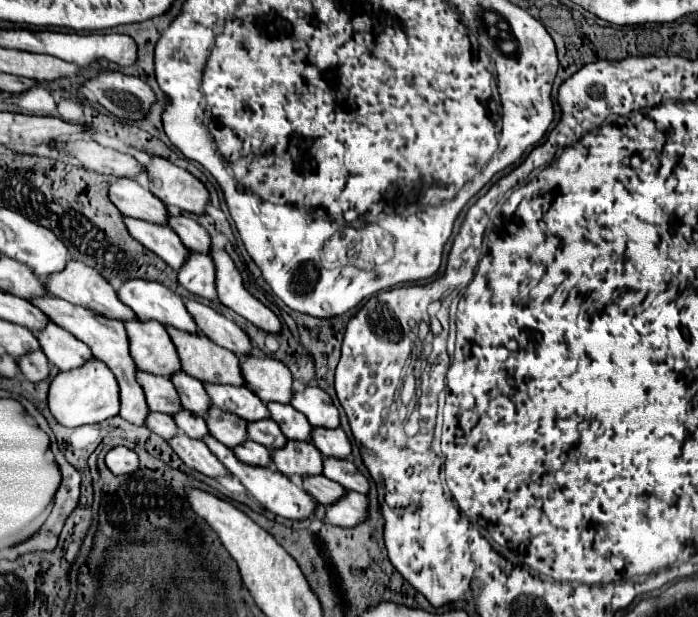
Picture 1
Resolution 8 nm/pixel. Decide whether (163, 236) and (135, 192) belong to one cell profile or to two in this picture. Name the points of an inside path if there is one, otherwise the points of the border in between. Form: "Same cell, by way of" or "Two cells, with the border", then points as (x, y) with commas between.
Two cells, with the border (124, 216), (140, 219), (143, 221), (149, 221), (149, 223), (156, 223), (161, 225), (167, 224)

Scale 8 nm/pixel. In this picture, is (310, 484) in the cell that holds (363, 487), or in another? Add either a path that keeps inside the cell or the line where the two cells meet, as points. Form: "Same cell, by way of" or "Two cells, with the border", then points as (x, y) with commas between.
Two cells, with the border (322, 474), (325, 477), (327, 477), (327, 479), (331, 479), (331, 481), (336, 481), (337, 483), (339, 483), (339, 485), (342, 485), (346, 490)

